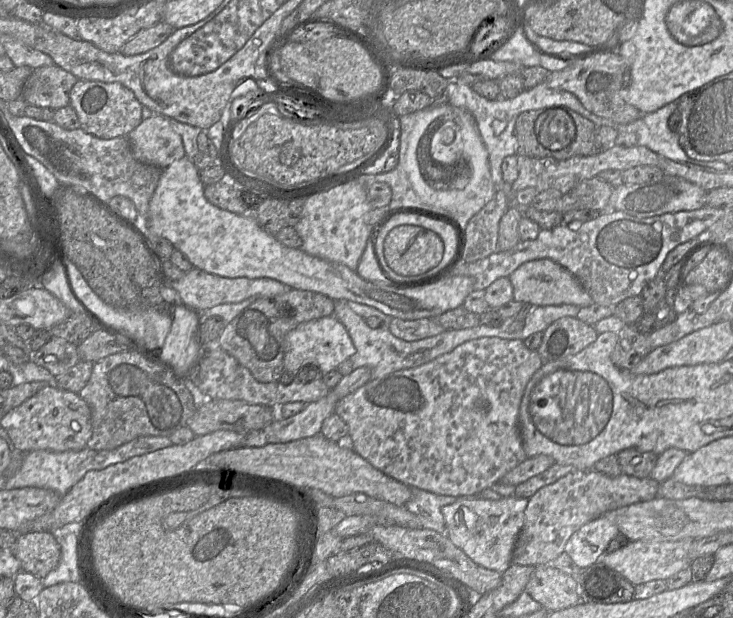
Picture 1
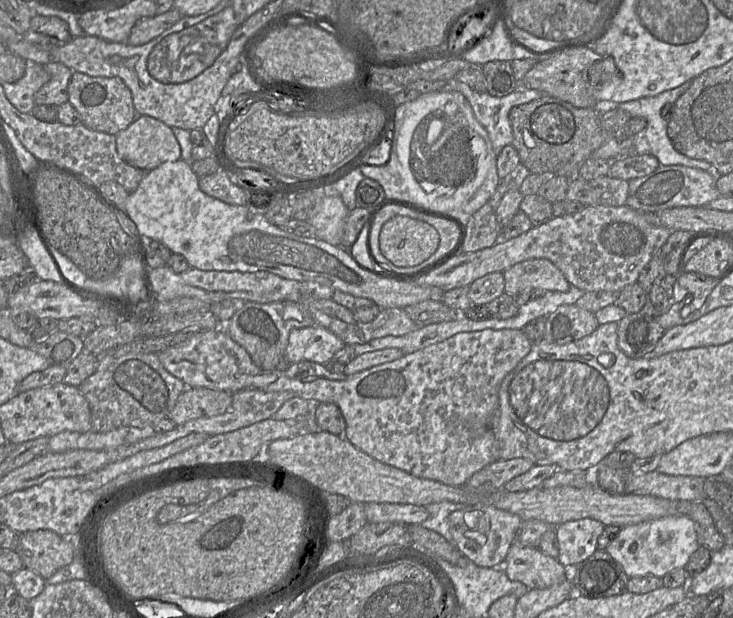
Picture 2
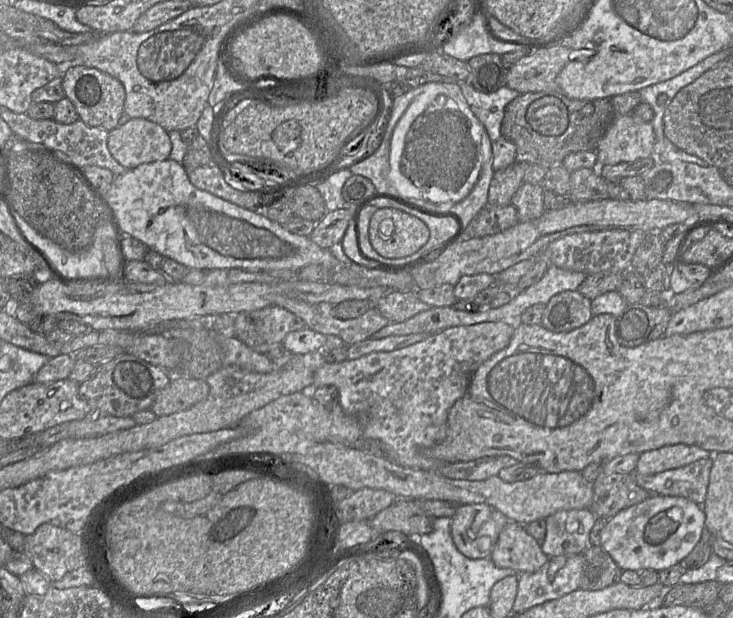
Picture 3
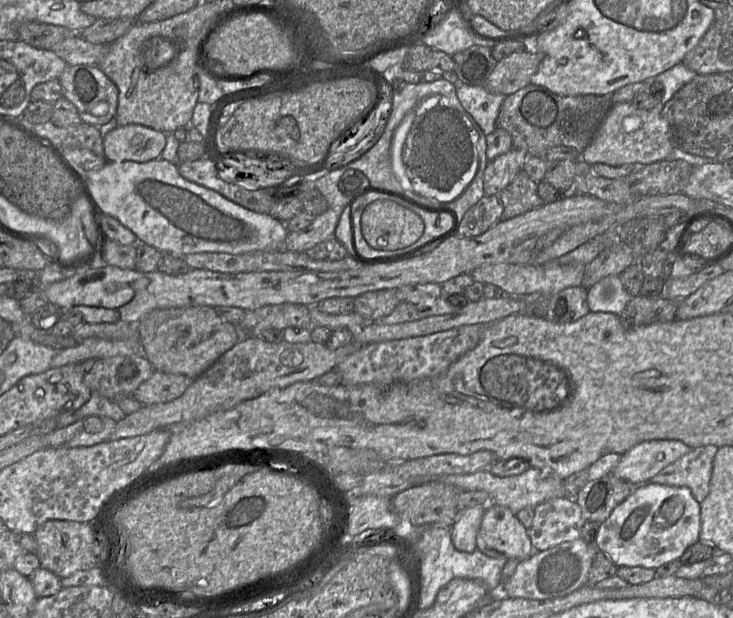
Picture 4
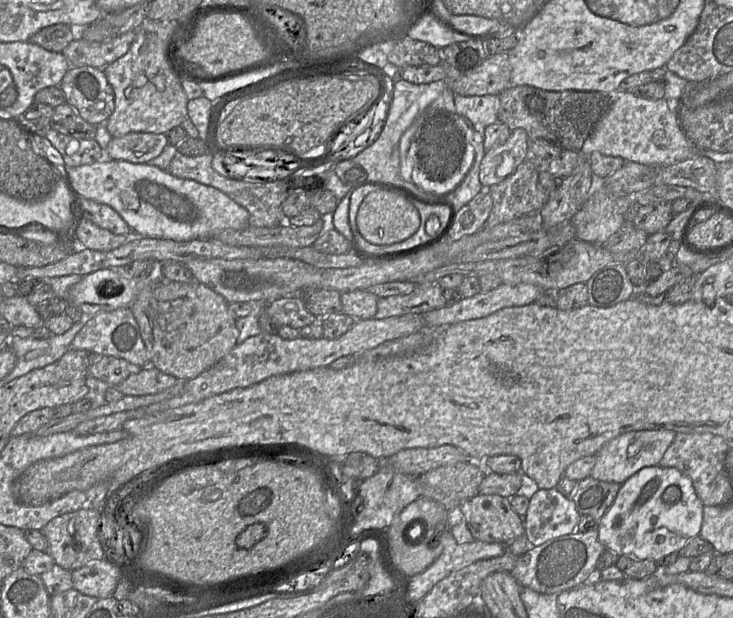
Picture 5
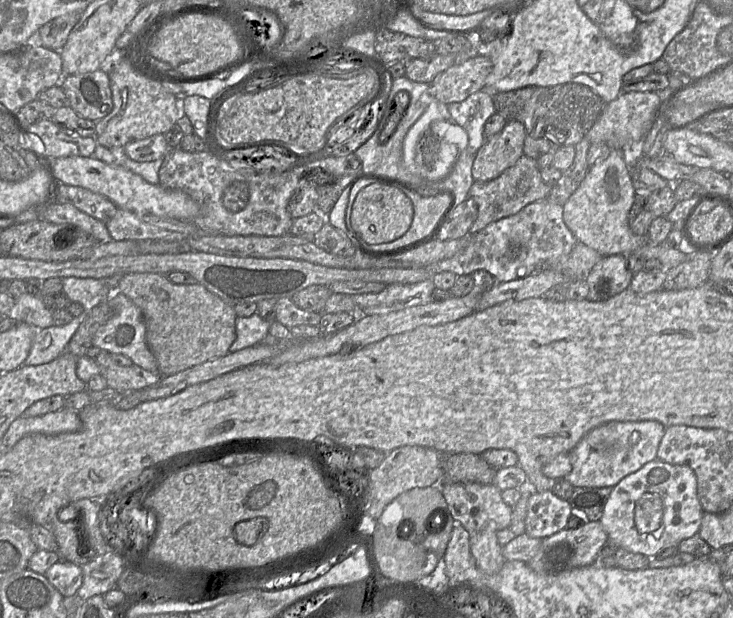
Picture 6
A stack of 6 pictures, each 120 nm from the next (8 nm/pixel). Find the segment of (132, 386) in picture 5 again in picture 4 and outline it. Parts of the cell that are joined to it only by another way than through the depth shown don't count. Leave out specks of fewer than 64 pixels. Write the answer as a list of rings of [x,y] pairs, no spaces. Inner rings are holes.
[[[155,370],[148,380],[140,384],[132,396],[142,405],[170,402],[180,397],[192,382],[193,379],[185,375]]]

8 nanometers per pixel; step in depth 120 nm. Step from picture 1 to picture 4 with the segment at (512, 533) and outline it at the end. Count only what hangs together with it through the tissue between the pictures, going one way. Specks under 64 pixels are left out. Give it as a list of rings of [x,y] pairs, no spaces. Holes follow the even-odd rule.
[[[477,505],[458,511],[457,520],[451,528],[452,543],[457,550],[470,553],[477,549],[477,533],[485,510],[485,505]]]

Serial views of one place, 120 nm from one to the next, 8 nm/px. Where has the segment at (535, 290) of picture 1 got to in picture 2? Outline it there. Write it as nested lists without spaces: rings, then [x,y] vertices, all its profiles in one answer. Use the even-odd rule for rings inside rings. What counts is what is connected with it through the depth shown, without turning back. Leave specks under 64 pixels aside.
[[[546,258],[517,263],[503,275],[505,292],[512,296],[532,289],[567,292],[571,287],[561,270]]]

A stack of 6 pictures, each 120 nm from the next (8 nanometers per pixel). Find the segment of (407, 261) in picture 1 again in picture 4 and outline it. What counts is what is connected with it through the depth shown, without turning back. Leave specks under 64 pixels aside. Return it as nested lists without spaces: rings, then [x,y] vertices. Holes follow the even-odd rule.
[[[396,200],[371,201],[361,215],[361,232],[369,246],[381,251],[407,248],[420,239],[424,222]]]

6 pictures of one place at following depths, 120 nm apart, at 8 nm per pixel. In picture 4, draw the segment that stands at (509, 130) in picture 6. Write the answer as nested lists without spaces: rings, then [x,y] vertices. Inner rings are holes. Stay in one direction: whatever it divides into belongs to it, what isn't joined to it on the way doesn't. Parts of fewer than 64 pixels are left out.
[[[512,148],[489,161],[484,172],[485,195],[498,196],[523,170],[528,156],[526,151]]]

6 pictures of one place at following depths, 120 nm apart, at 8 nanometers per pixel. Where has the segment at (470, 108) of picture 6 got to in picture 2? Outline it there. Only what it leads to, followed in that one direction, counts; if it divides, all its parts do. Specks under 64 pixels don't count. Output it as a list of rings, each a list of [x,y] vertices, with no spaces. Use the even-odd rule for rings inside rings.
[[[456,78],[448,80],[447,83],[442,91],[456,91],[467,99],[476,119],[487,131],[496,156],[513,141],[509,119],[511,109],[546,95],[519,82],[515,91],[503,97],[495,97],[488,92],[478,92]]]

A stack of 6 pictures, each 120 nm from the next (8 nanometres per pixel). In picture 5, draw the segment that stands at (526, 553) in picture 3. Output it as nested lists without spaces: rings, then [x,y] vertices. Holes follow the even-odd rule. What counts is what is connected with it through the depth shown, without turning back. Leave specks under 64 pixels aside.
[[[477,494],[459,511],[475,540],[509,545],[525,534],[524,518],[515,512],[510,498]]]

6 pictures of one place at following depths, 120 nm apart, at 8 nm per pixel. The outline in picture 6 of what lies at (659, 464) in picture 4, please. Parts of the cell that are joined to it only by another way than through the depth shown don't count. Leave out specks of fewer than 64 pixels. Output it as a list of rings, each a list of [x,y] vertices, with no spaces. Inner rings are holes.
[[[654,420],[612,421],[598,426],[586,434],[568,453],[572,470],[565,480],[574,487],[615,487],[627,475],[638,471],[657,458],[657,451],[666,427]]]

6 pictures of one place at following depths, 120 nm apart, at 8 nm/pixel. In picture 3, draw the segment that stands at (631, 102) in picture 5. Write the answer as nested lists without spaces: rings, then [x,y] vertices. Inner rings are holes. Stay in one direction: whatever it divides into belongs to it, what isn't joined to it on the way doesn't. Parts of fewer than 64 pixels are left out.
[[[629,114],[616,116],[595,152],[599,165],[615,165],[653,156],[654,144],[652,123]]]

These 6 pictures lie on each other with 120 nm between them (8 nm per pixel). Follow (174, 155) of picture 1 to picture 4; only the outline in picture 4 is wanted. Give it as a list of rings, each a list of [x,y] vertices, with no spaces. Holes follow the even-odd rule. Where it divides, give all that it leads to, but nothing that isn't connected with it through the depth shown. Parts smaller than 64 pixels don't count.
[[[138,124],[118,126],[103,137],[108,162],[145,163],[159,158],[165,145],[164,133]]]

